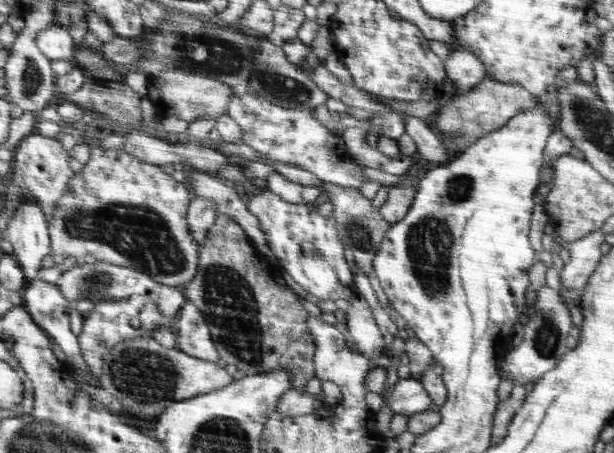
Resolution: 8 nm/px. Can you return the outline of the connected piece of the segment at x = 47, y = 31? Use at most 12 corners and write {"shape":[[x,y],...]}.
{"shape":[[57,23],[36,33],[50,60],[74,59],[76,45]]}

